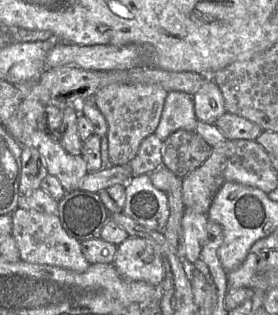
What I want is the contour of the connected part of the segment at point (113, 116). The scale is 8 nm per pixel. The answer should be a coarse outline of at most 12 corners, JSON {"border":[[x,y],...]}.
{"border":[[111,84],[91,98],[108,163],[129,164],[154,134],[168,91]]}

